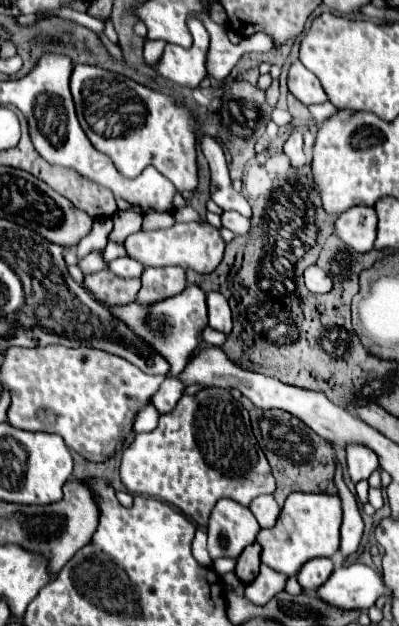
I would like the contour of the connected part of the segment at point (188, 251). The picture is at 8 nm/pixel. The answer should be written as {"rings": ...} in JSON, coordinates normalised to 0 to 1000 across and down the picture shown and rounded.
{"rings":[[[436,356],[426,366],[396,366],[376,372],[336,372],[316,382],[316,404],[361,427],[416,427],[446,423],[486,430],[491,436],[531,436],[561,407],[561,385],[551,369],[521,356]]]}

